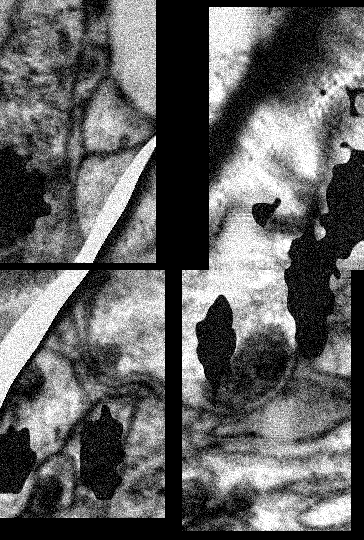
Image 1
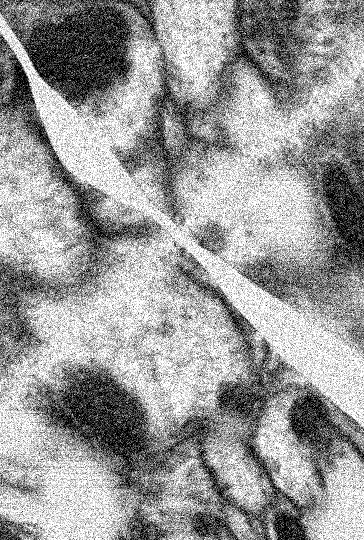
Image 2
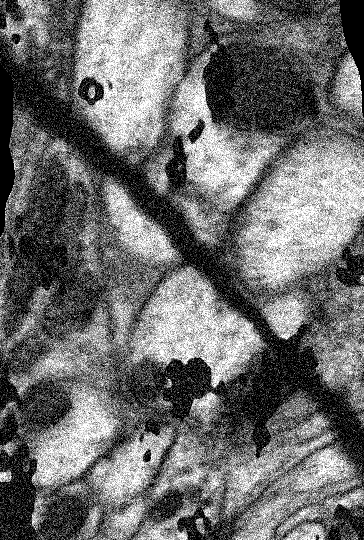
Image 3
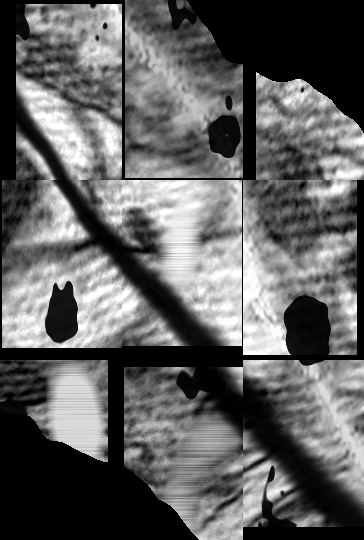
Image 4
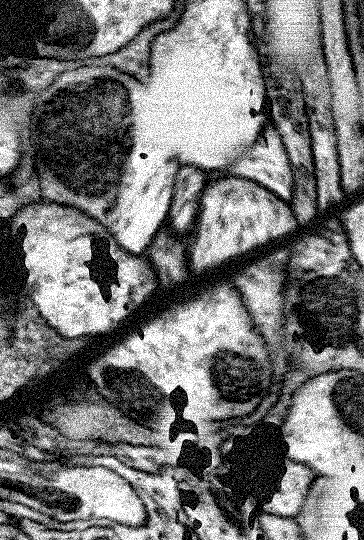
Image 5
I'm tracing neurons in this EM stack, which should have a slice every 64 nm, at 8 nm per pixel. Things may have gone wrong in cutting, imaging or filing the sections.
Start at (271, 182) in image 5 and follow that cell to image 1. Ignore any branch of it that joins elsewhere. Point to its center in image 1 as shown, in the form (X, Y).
(110, 128)

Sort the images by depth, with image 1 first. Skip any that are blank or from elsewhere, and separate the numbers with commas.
1, 2, 3, 4, 5

